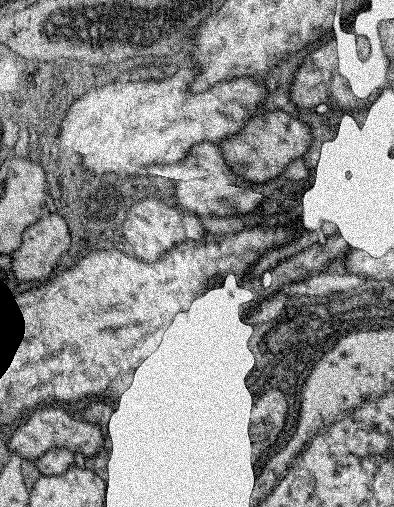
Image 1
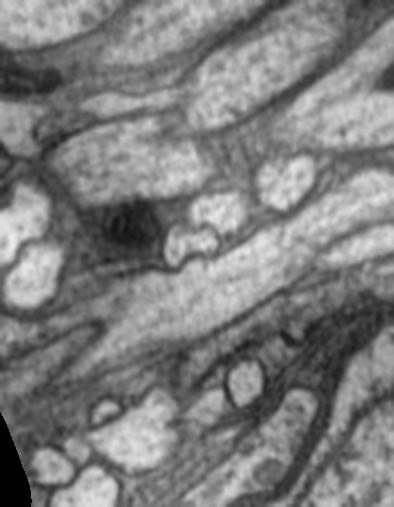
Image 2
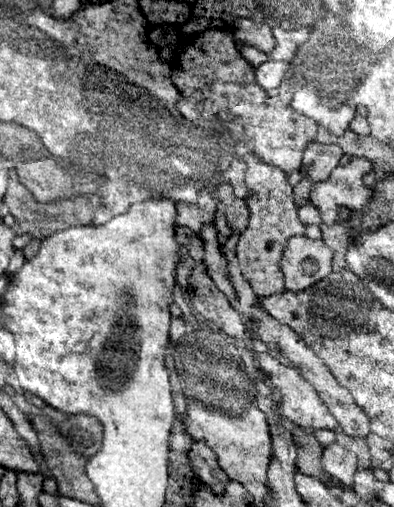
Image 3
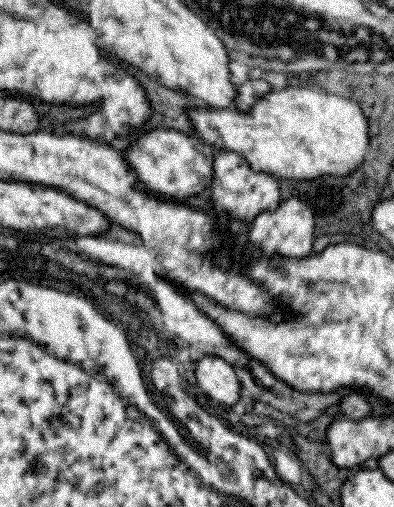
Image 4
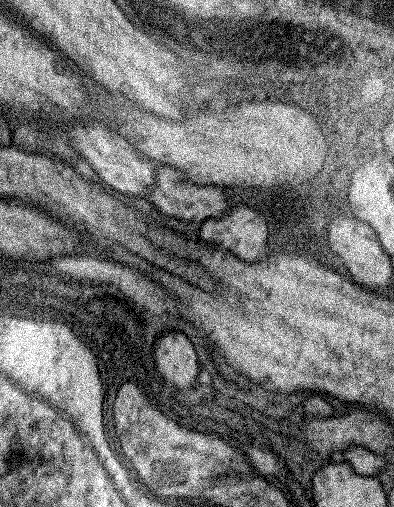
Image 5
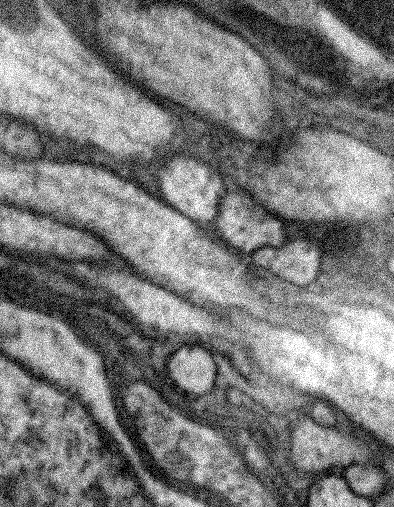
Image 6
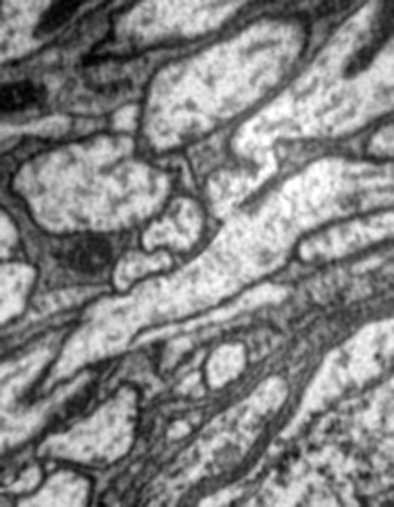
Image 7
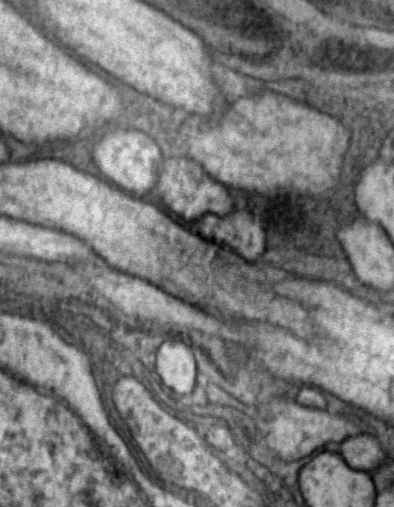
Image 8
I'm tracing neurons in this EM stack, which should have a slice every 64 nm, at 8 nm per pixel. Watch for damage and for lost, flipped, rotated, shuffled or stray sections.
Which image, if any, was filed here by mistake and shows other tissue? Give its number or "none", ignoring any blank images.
3

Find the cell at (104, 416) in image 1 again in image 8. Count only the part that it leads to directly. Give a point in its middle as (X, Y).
(309, 397)

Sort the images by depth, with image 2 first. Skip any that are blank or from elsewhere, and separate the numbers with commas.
2, 7, 8, 6, 4, 5, 1

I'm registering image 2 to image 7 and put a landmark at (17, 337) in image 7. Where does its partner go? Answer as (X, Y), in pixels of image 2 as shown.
(54, 318)

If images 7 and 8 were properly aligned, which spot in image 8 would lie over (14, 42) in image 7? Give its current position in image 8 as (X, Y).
(352, 5)

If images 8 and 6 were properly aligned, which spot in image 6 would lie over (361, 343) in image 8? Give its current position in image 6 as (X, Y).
(376, 357)

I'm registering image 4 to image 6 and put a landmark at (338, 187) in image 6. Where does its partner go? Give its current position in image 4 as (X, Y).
(319, 146)

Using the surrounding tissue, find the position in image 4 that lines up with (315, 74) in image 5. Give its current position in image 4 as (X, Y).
(344, 61)

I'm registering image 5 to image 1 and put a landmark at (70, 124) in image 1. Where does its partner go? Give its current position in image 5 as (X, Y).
(303, 134)

